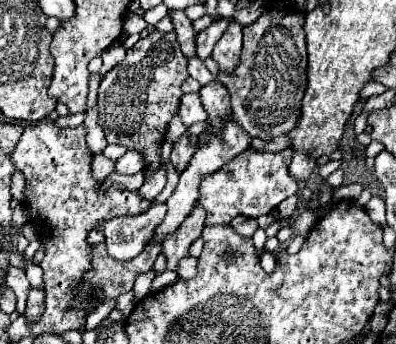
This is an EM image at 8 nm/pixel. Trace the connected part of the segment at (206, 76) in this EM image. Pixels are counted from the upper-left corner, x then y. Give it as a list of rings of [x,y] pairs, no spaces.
[[[191,57],[189,59],[189,75],[193,77],[193,79],[197,79],[201,85],[207,85],[207,83],[211,83],[215,77],[211,75],[211,71],[197,59],[197,57]]]

